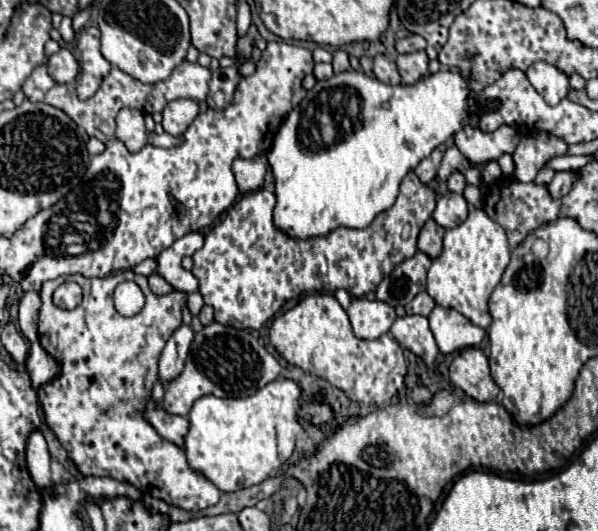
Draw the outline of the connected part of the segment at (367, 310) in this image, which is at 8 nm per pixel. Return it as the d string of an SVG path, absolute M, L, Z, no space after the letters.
M366 297L352 299L352 305L348 307L346 313L350 317L354 335L360 339L380 337L380 335L388 333L392 323L396 321L396 313L388 303L368 301Z

